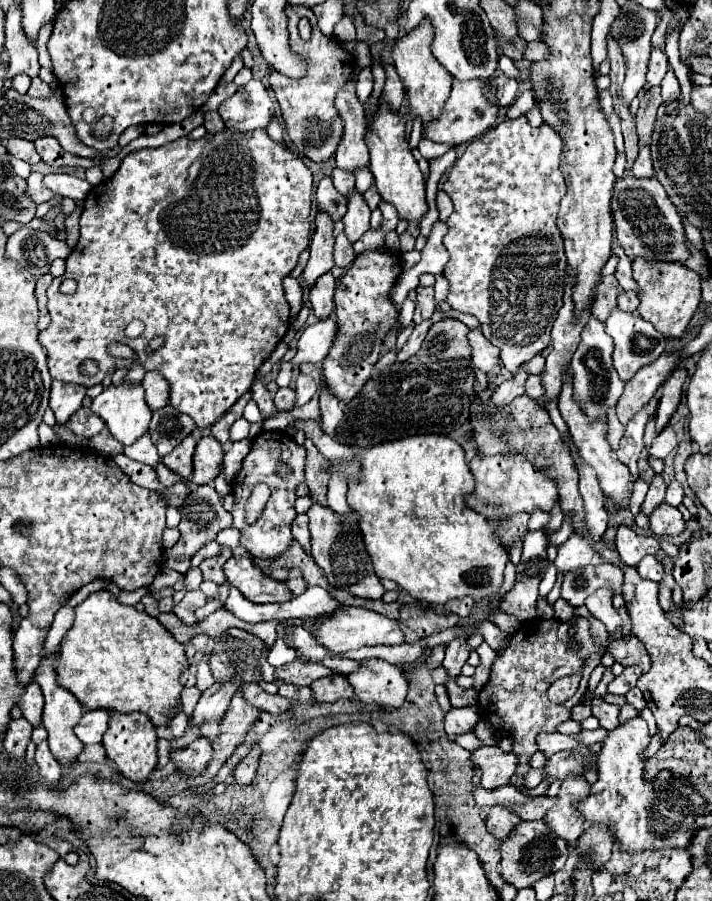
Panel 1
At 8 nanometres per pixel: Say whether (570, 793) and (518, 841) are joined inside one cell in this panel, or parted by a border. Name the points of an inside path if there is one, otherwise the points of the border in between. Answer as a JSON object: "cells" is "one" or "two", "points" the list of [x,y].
{"cells":"two","points":[[545,820],[546,825],[550,828],[550,831],[552,831],[552,833],[556,837],[561,837],[563,840],[566,840],[568,846]]}

